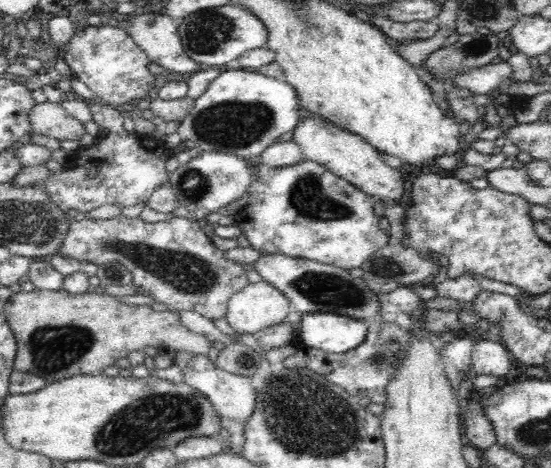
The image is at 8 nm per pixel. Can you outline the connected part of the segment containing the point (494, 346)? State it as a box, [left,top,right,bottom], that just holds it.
[471,341,516,378]

